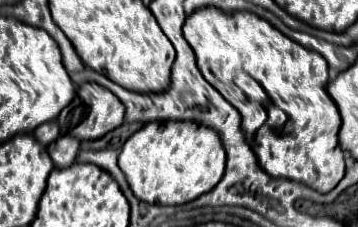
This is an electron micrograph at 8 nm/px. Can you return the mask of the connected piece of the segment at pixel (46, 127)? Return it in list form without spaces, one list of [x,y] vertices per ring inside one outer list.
[[[49,121],[49,123],[43,123],[39,125],[35,131],[33,131],[35,139],[41,143],[41,145],[49,145],[51,141],[55,141],[59,137],[59,127],[57,127],[57,121]]]

